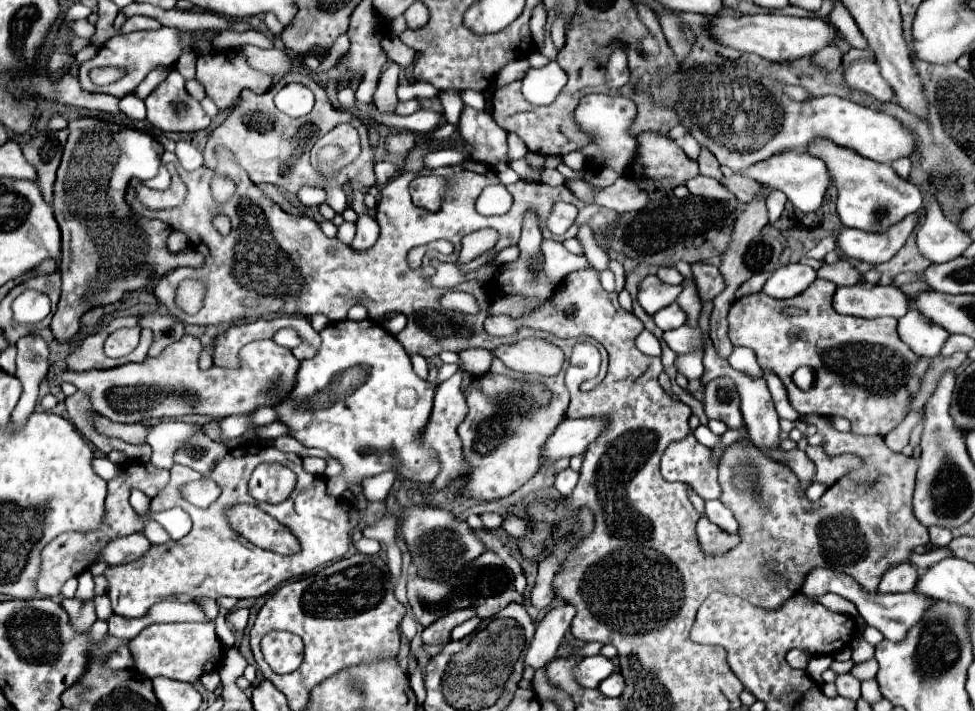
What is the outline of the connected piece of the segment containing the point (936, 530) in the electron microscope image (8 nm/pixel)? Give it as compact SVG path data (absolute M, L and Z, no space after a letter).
M929 527L929 537L931 537L931 543L937 545L937 547L943 547L943 545L949 545L953 535L949 529L943 529L943 527Z

